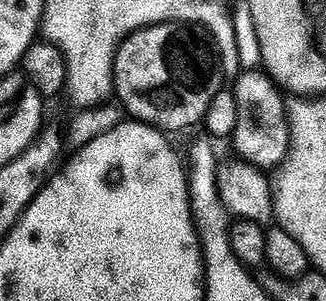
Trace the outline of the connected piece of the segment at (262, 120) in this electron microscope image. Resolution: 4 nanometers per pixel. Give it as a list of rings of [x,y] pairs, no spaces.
[[[247,69],[233,84],[237,97],[237,129],[233,136],[235,151],[244,163],[252,163],[260,169],[278,168],[291,144],[291,125],[287,113],[285,95],[269,74],[259,69]]]

